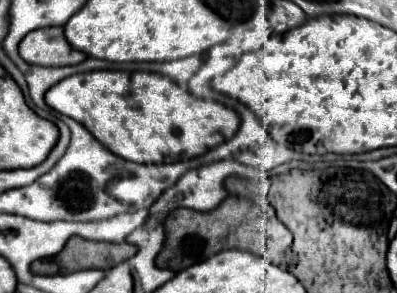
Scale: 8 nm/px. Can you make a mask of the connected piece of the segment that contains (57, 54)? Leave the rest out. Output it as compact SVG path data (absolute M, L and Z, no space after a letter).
M60 26L32 30L20 42L20 56L36 66L74 66L86 60L86 54L66 44Z

